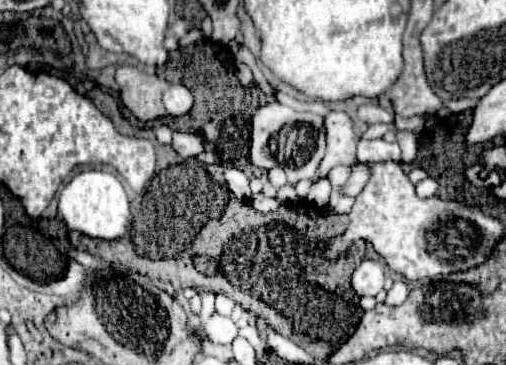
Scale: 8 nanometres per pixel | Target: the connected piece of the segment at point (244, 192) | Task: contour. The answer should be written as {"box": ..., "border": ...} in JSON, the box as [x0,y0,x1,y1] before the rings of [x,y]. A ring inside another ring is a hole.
{"box":[224,167,252,199],"border":[[[234,167],[228,168],[224,174],[226,187],[238,199],[250,199],[252,196],[249,180],[245,174]]]}

